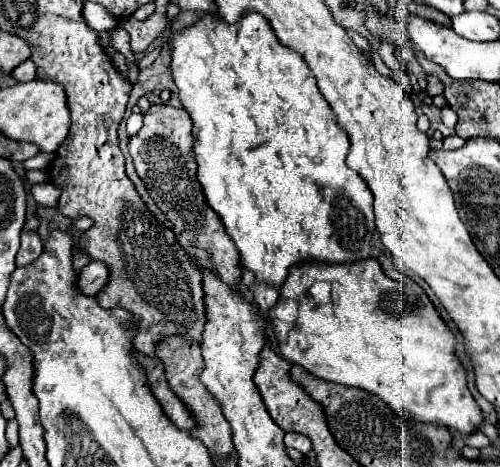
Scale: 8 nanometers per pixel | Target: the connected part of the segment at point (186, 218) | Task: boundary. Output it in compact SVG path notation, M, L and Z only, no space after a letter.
M168 104L150 106L144 114L144 126L138 136L130 138L130 154L138 176L144 180L154 202L174 224L174 232L184 244L186 252L198 262L198 268L210 268L216 272L230 288L238 290L242 270L238 268L238 250L232 238L226 234L220 216L206 204L202 188L196 180L196 160L192 154L192 118L182 108L176 110Z

